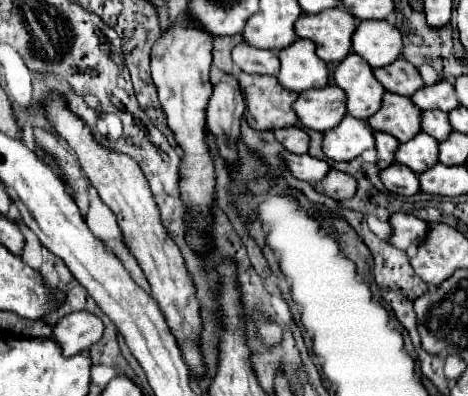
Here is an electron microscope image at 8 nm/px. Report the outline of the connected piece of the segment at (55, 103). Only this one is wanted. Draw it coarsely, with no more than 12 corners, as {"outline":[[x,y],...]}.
{"outline":[[61,96],[57,134],[115,212],[185,362],[203,374],[199,306],[141,168],[99,146]]}

